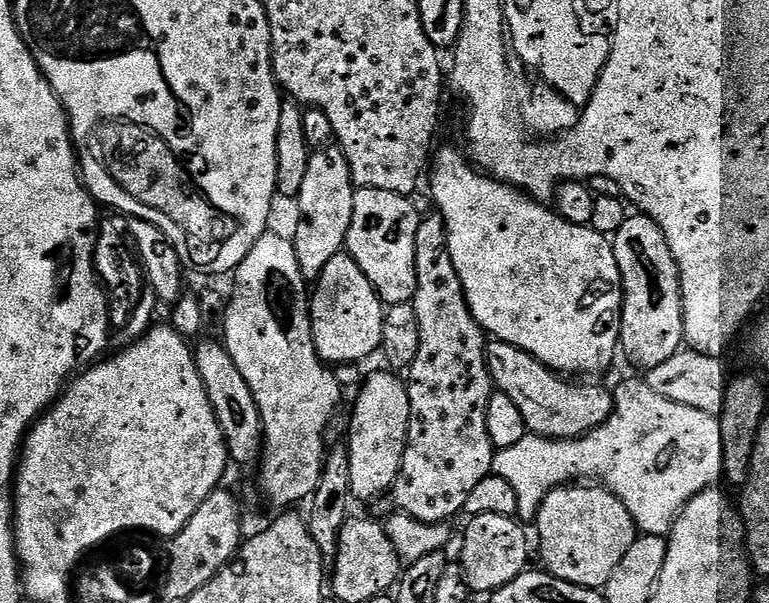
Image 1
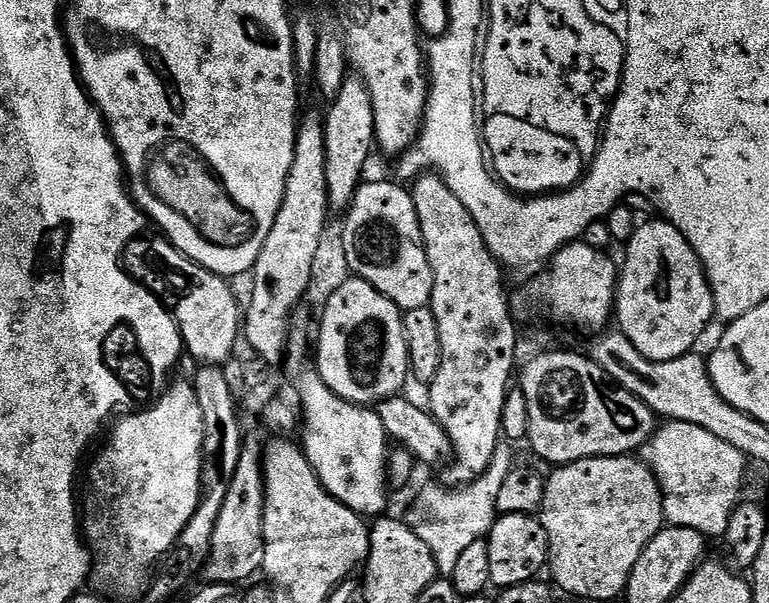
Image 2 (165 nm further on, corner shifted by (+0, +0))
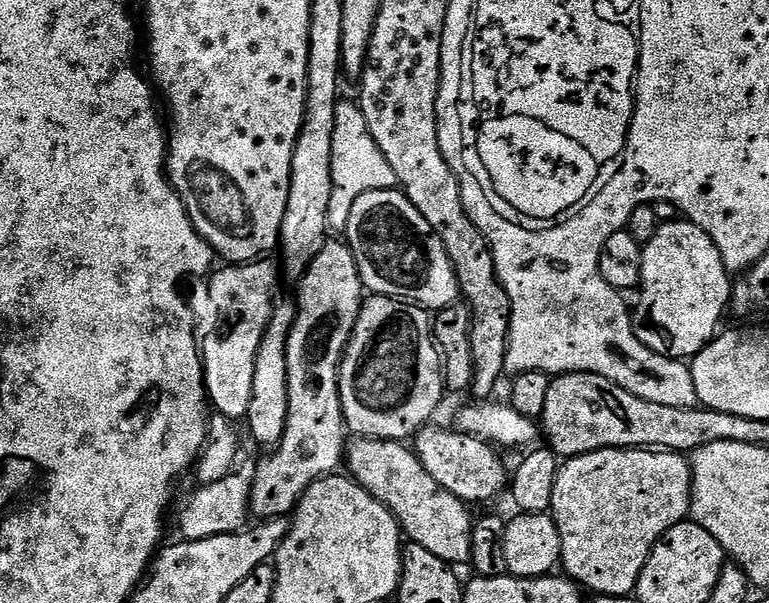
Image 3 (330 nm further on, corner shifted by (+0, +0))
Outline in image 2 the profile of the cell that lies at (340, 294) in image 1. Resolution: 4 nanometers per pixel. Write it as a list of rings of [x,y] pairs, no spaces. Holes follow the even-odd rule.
[[[359,278],[347,279],[337,283],[337,290],[319,313],[320,341],[314,344],[314,367],[320,373],[322,382],[326,382],[334,394],[357,406],[379,406],[391,396],[401,395],[405,391],[404,383],[410,380],[404,313],[394,302],[390,302],[390,298],[370,286],[370,282]]]

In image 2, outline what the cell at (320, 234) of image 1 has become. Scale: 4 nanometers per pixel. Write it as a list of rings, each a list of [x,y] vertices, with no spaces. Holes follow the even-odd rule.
[[[352,74],[345,79],[344,85],[327,105],[328,116],[323,117],[324,137],[326,138],[326,186],[328,187],[328,206],[333,213],[347,213],[354,194],[362,183],[360,175],[364,163],[372,156],[376,144],[374,126],[374,106],[368,87],[359,76]]]

